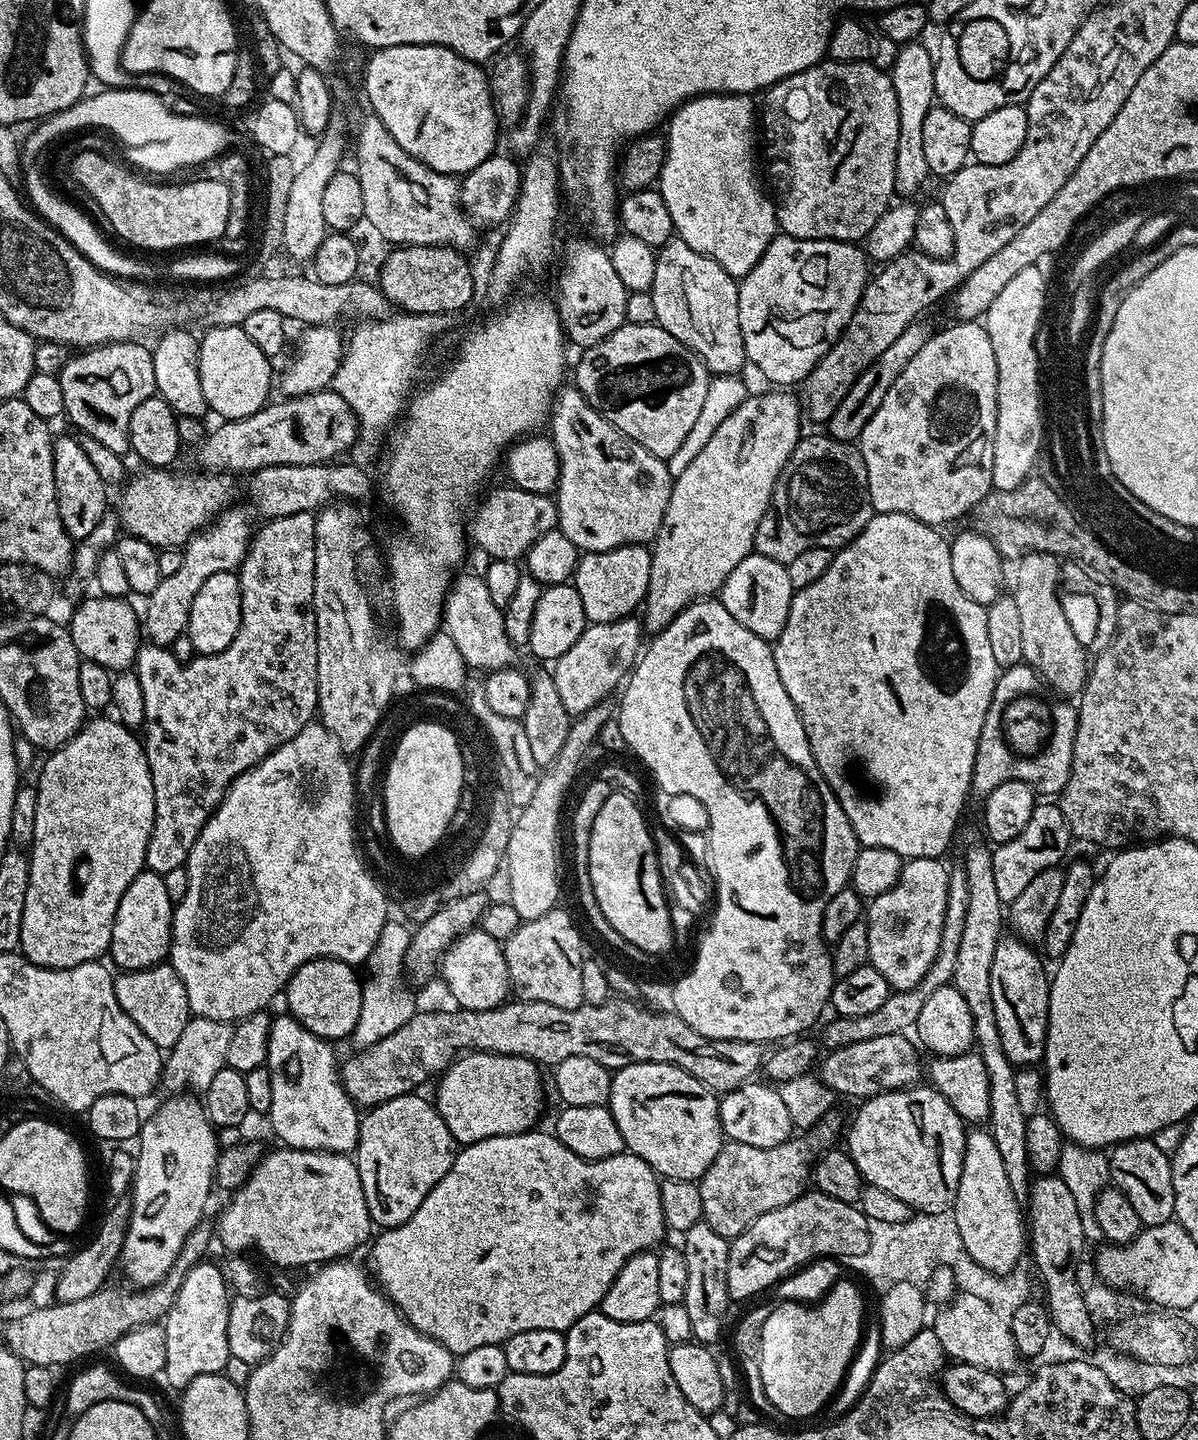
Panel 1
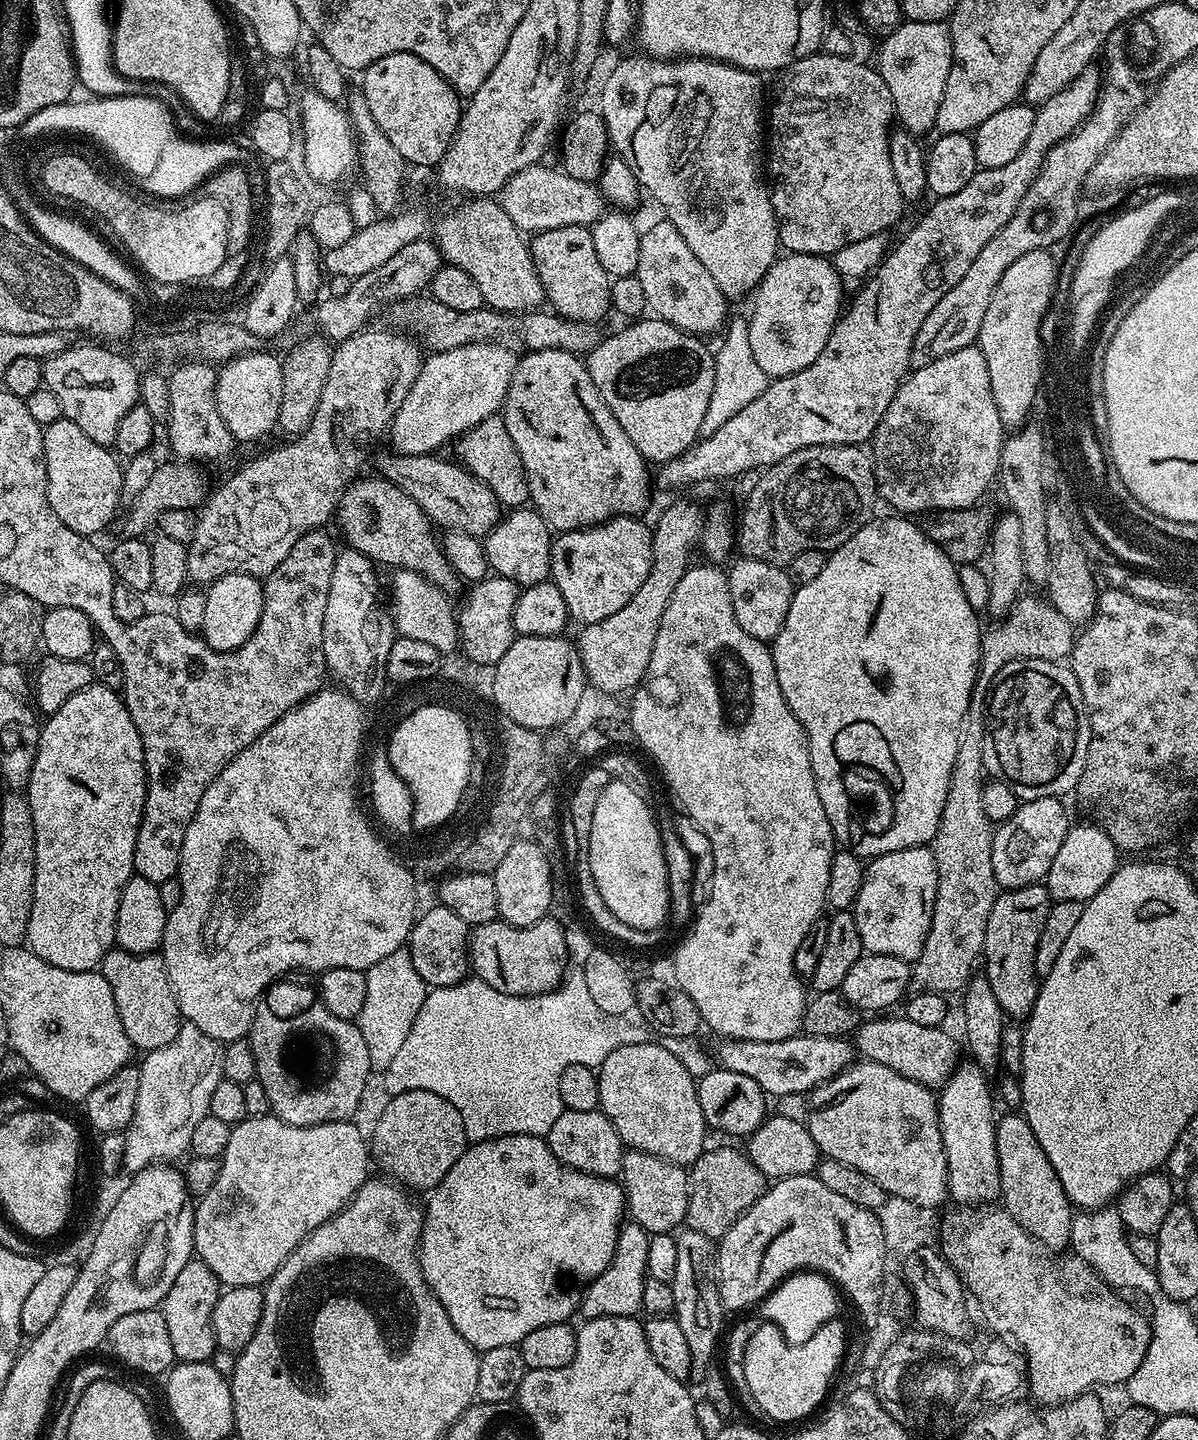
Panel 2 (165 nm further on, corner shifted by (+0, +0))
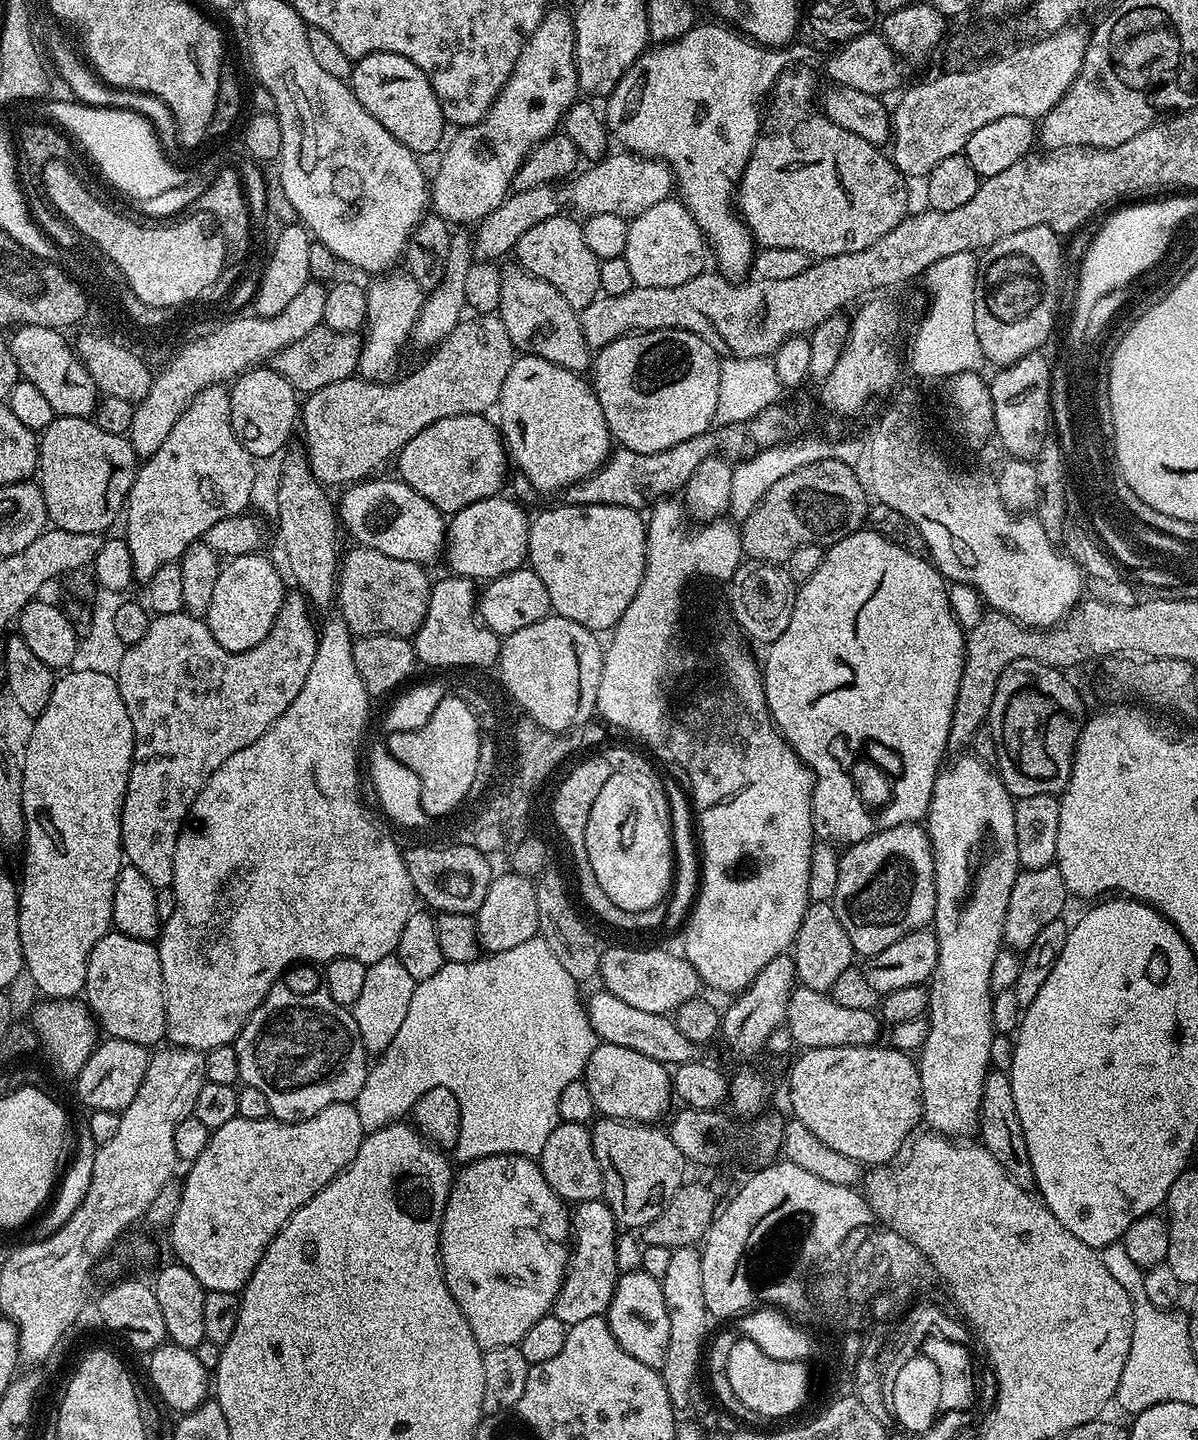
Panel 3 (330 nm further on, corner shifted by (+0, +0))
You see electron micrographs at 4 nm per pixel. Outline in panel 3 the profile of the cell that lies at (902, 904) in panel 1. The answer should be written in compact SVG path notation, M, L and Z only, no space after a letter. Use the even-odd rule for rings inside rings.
M919 823L903 824L894 826L890 830L882 830L870 838L866 838L857 844L847 845L843 849L840 865L838 866L838 886L834 886L834 894L831 898L832 909L838 914L838 922L842 922L842 927L846 929L846 934L850 937L852 951L857 957L867 958L878 954L878 950L886 950L886 946L894 946L898 938L902 938L908 932L924 930L933 923L936 915L936 883L934 882L934 862L932 861L932 843L928 840L928 833Z

